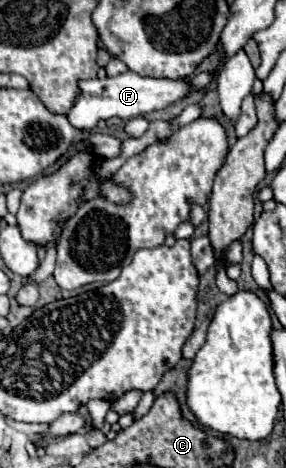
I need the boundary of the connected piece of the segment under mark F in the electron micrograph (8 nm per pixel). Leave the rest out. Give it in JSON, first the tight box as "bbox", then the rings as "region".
{"bbox":[70,71,192,129],"region":[[[126,71],[118,77],[80,81],[80,91],[82,93],[78,101],[70,109],[70,125],[74,125],[76,129],[94,129],[98,119],[110,119],[110,117],[132,119],[132,117],[142,117],[150,111],[166,109],[176,101],[184,99],[192,91],[192,85],[186,79],[154,79]]]}

